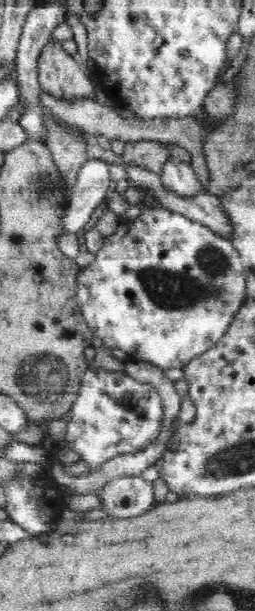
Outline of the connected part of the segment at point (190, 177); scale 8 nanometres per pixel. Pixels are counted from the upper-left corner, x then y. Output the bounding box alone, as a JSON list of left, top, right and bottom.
[159,156,204,196]

